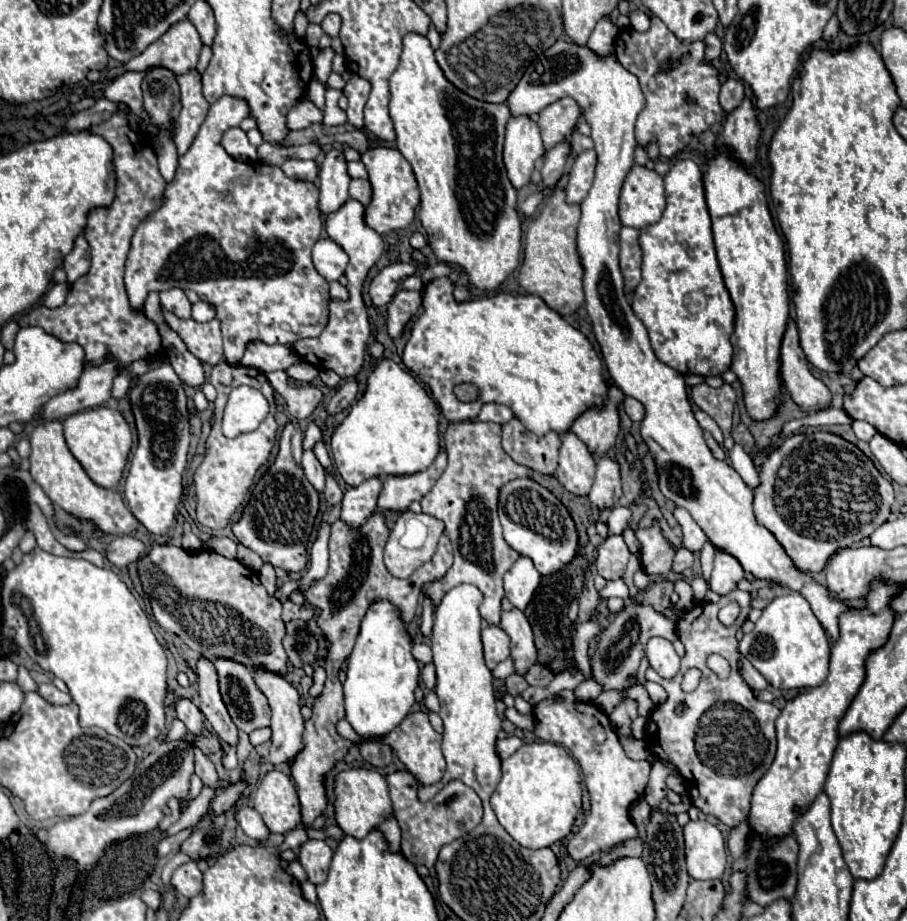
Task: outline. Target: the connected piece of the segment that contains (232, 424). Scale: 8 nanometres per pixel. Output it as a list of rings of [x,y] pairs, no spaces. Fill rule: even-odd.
[[[234,388],[228,396],[222,432],[228,438],[234,438],[242,432],[252,432],[266,418],[268,400],[256,388]]]

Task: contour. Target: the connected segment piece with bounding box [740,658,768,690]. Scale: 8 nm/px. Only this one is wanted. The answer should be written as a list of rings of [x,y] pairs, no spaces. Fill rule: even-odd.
[[[742,658],[740,660],[740,672],[742,672],[742,678],[744,682],[752,688],[752,690],[762,690],[762,688],[768,688],[768,682],[764,680],[764,676],[746,660]]]

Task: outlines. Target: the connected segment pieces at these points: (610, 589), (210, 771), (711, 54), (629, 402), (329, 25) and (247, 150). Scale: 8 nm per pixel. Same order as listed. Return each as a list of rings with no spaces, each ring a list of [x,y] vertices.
[[[618,578],[618,580],[612,580],[612,582],[608,582],[606,584],[606,588],[604,590],[600,590],[600,596],[606,600],[606,598],[610,598],[610,596],[618,596],[618,598],[628,598],[628,586],[626,586],[626,582],[622,580],[622,578]]]
[[[196,748],[196,774],[202,778],[204,786],[210,786],[214,790],[222,788],[222,780],[218,778],[214,764],[206,758],[206,754],[200,748]]]
[[[708,34],[704,44],[706,44],[706,50],[704,50],[706,62],[712,62],[712,60],[716,60],[722,54],[722,40],[716,34]]]
[[[626,398],[624,400],[624,408],[626,408],[626,414],[634,420],[634,422],[640,422],[642,418],[644,418],[644,408],[642,408],[642,404],[638,402],[638,400],[634,400],[634,398]]]
[[[328,14],[322,22],[322,30],[332,38],[336,40],[338,38],[338,32],[340,32],[340,16],[338,14]]]
[[[242,128],[226,130],[222,136],[222,148],[230,156],[234,156],[234,160],[242,160],[242,162],[256,162],[258,160],[256,148],[248,142],[248,136]]]

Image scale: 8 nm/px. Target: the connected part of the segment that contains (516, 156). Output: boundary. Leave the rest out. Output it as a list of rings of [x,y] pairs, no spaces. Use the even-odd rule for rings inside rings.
[[[516,116],[508,120],[504,166],[510,182],[516,190],[530,184],[536,160],[544,154],[540,128],[528,116]]]

